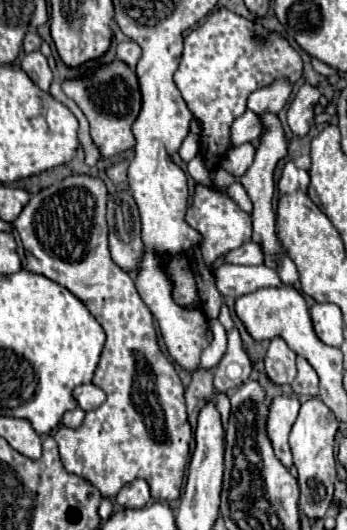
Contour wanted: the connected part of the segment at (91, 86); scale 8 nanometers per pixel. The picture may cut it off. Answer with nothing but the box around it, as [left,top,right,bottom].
[62,61,140,157]

